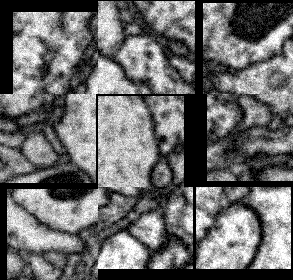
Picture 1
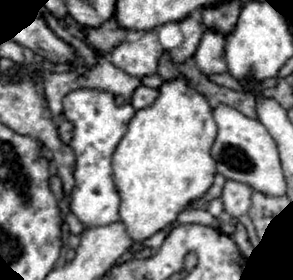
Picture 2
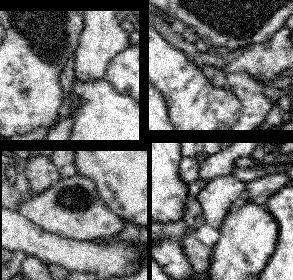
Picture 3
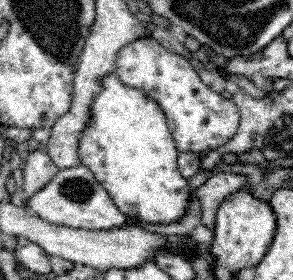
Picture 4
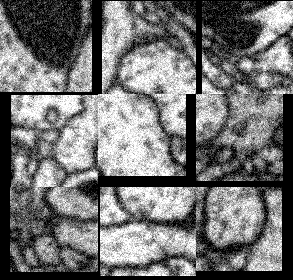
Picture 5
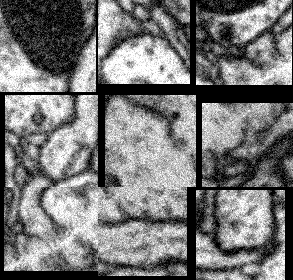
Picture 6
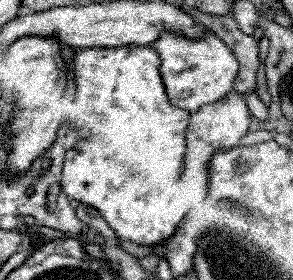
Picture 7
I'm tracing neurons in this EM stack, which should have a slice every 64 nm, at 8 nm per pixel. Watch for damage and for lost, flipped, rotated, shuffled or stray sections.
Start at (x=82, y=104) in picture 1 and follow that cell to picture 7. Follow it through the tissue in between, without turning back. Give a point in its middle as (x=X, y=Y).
(x=123, y=83)

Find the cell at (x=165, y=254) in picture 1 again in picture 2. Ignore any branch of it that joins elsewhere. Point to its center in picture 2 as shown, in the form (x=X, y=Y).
(x=222, y=17)

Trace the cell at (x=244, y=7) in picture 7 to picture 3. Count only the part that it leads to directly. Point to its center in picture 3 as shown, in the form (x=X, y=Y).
(x=34, y=268)

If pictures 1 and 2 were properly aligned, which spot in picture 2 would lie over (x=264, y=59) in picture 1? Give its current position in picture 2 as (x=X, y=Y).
(x=9, y=126)

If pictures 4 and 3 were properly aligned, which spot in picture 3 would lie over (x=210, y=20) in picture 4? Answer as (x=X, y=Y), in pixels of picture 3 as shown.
(x=212, y=10)

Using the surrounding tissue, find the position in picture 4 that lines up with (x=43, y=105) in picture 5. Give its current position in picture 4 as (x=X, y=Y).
(x=33, y=104)

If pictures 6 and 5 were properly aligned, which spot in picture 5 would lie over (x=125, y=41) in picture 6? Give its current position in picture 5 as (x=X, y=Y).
(x=139, y=47)

